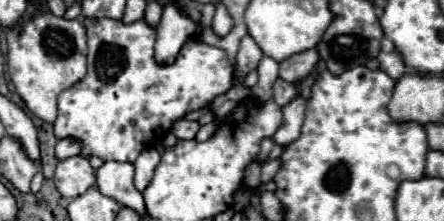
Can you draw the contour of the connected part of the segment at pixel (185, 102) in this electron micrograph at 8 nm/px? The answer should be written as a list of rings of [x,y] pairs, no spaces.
[[[84,17],[86,37],[88,37],[88,73],[60,93],[58,97],[58,117],[54,121],[54,135],[58,139],[76,137],[84,141],[84,157],[98,155],[108,161],[130,161],[134,163],[134,145],[154,147],[168,131],[170,125],[186,115],[190,109],[200,109],[208,105],[214,97],[226,93],[232,87],[232,67],[226,53],[218,47],[202,43],[198,37],[190,37],[174,63],[158,63],[154,59],[156,29],[144,19],[134,23],[122,23],[114,19],[92,19]]]

